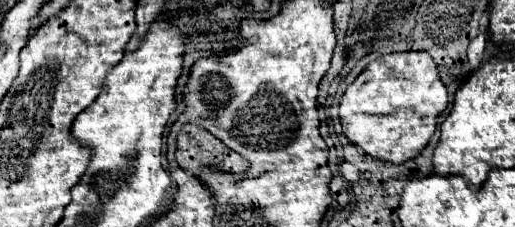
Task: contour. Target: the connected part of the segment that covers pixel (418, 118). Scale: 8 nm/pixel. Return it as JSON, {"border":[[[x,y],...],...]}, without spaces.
{"border":[[[399,51],[383,55],[375,61],[371,61],[359,77],[345,89],[341,103],[339,103],[339,117],[343,125],[343,135],[349,137],[351,143],[359,145],[367,155],[381,159],[381,161],[393,161],[403,163],[407,159],[413,159],[419,155],[419,151],[429,143],[437,115],[447,107],[449,95],[447,89],[439,77],[437,65],[431,59],[427,51]]]}

